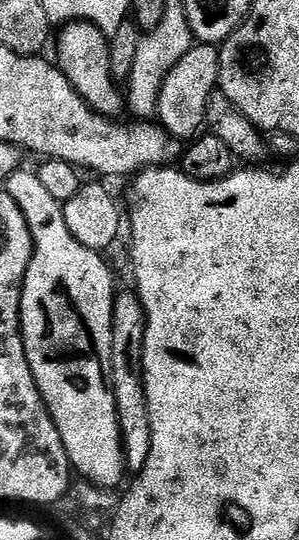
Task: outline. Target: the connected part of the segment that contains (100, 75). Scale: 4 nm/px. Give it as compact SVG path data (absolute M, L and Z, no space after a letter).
M66 22L60 27L61 35L56 35L57 58L55 65L67 76L67 80L79 92L87 105L96 112L114 120L126 113L127 98L119 87L118 79L111 72L111 56L109 55L110 39L95 24L90 22Z

